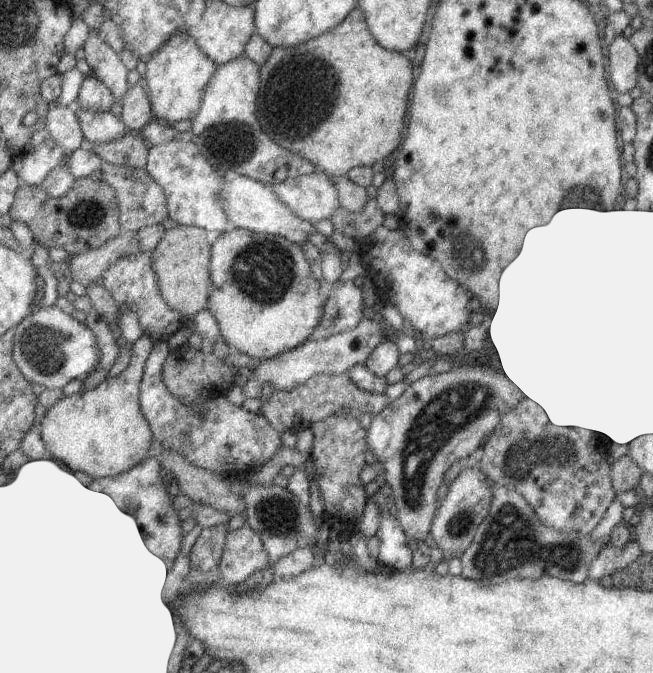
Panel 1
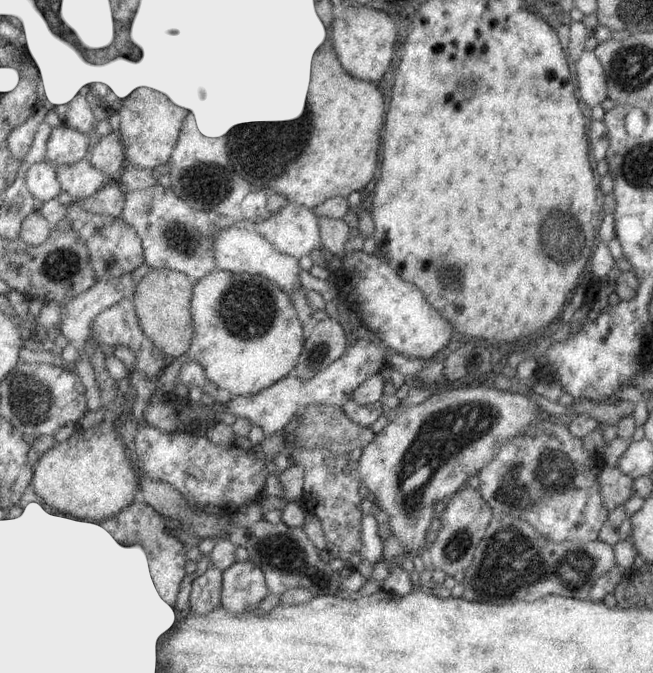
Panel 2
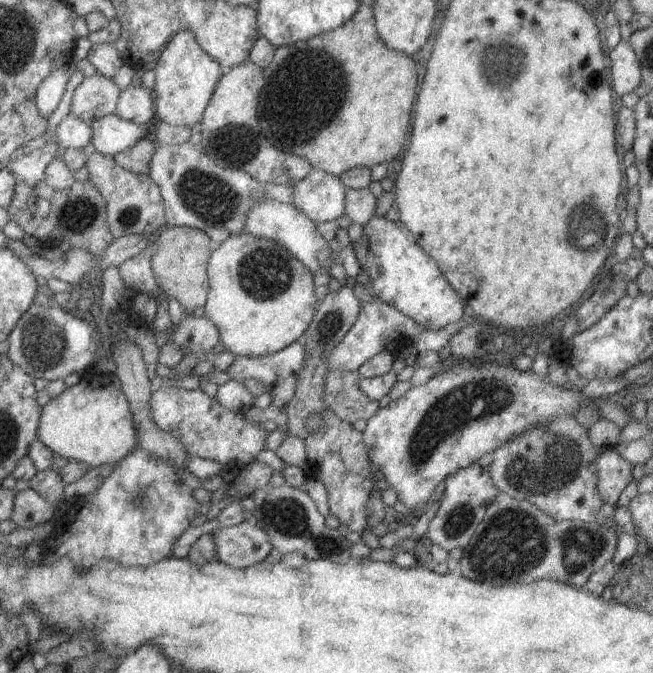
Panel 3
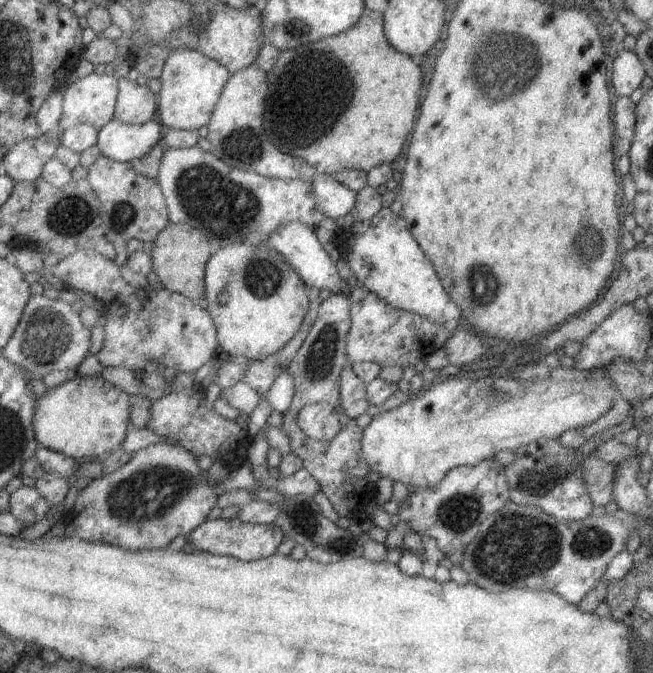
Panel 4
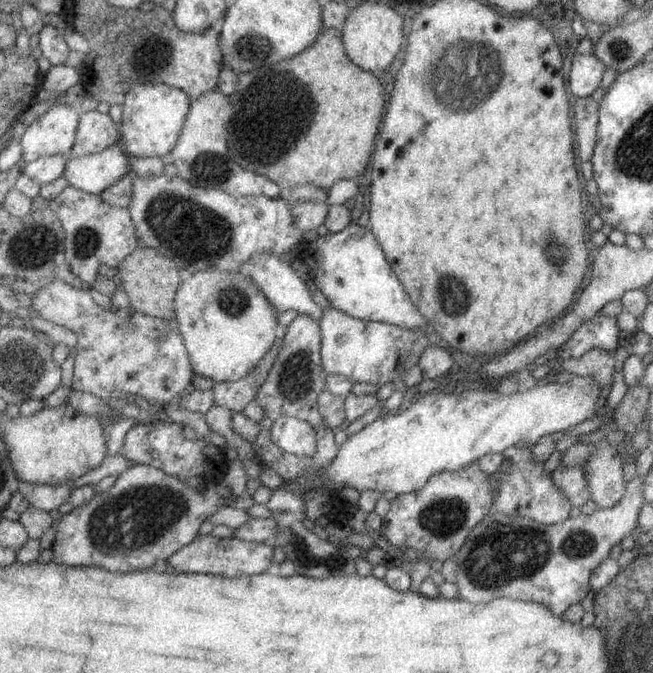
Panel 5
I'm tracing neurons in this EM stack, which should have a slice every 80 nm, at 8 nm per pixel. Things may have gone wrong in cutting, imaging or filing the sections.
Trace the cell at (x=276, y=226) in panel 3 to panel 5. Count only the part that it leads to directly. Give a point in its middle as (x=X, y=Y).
(x=284, y=290)

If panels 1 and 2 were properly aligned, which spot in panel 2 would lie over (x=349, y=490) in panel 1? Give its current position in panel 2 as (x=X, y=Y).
(x=346, y=521)

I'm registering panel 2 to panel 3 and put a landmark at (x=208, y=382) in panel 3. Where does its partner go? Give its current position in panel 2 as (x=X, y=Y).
(x=198, y=423)

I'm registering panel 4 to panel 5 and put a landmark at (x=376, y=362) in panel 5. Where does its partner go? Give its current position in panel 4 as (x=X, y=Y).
(x=402, y=349)

